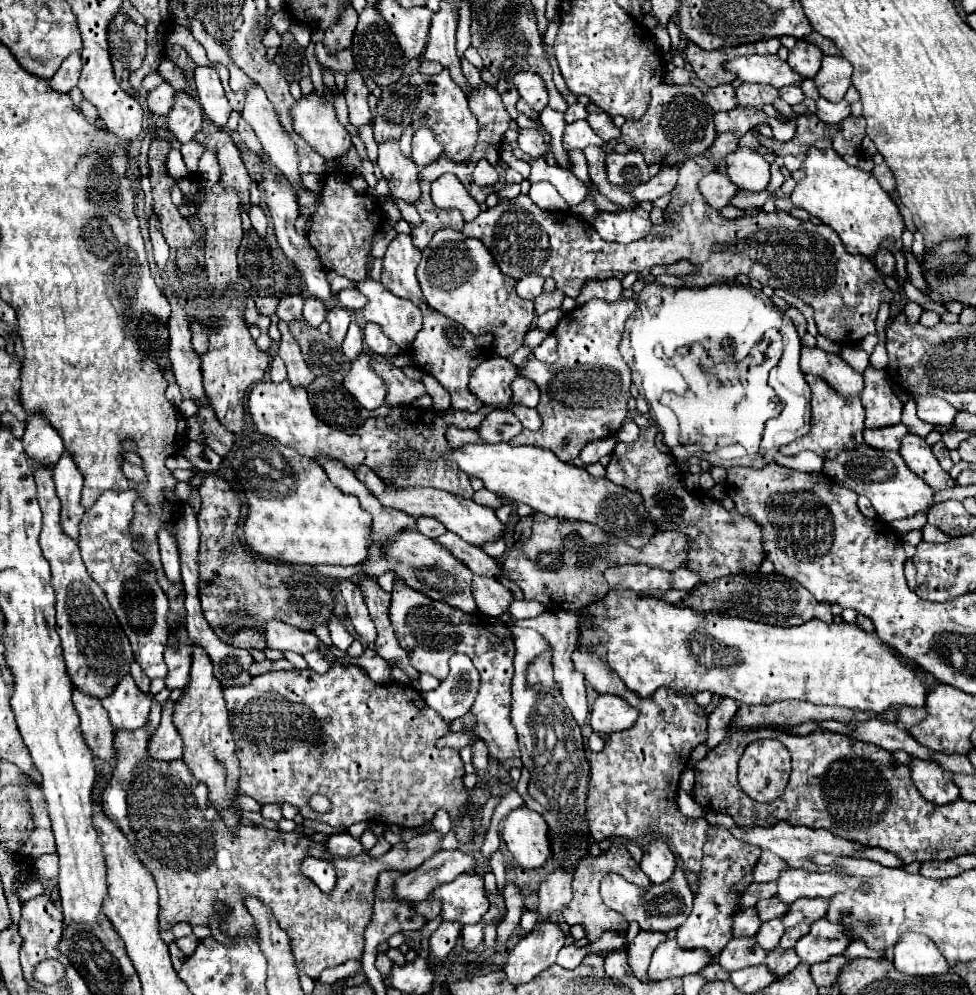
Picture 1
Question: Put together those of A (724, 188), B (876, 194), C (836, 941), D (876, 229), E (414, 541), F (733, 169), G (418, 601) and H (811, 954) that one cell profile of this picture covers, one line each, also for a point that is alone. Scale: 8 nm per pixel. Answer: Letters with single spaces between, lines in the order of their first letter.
A
B D
C H
E
F
G

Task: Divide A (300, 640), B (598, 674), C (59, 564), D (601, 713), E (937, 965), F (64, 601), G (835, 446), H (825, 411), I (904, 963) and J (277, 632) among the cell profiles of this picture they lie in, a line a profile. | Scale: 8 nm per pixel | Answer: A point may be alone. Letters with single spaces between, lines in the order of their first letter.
A J
B
C F
D
E I
G H

